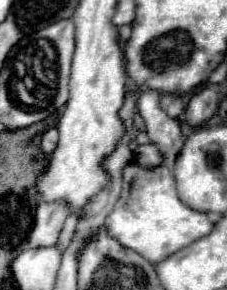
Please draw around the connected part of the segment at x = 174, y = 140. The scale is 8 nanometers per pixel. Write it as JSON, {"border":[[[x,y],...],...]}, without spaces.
{"border":[[[145,89],[139,97],[137,109],[145,121],[149,139],[165,153],[165,163],[173,163],[177,157],[177,149],[183,145],[179,121],[171,119],[159,105],[161,93],[155,89]]]}

